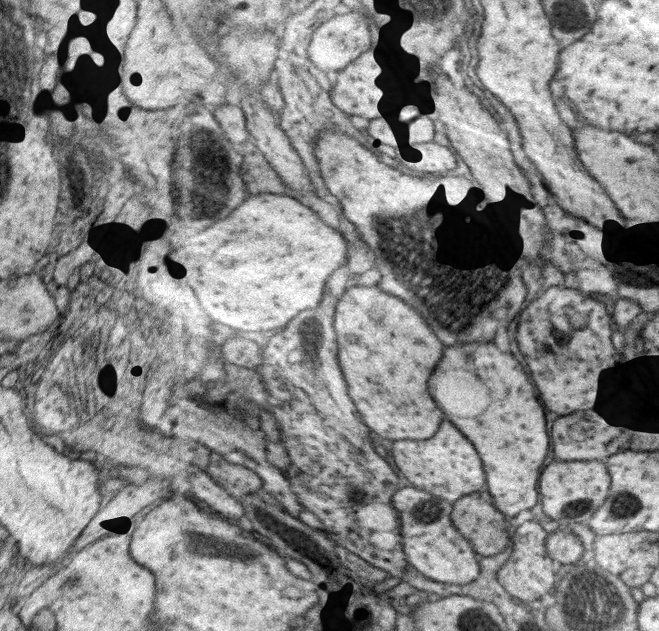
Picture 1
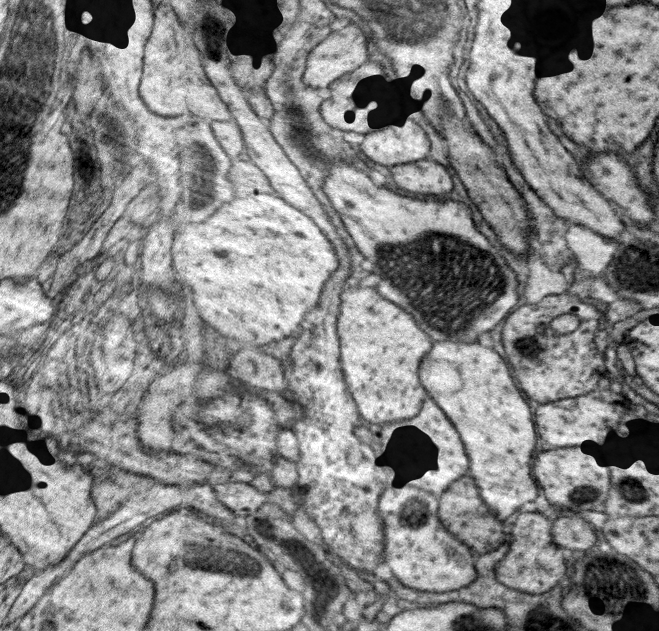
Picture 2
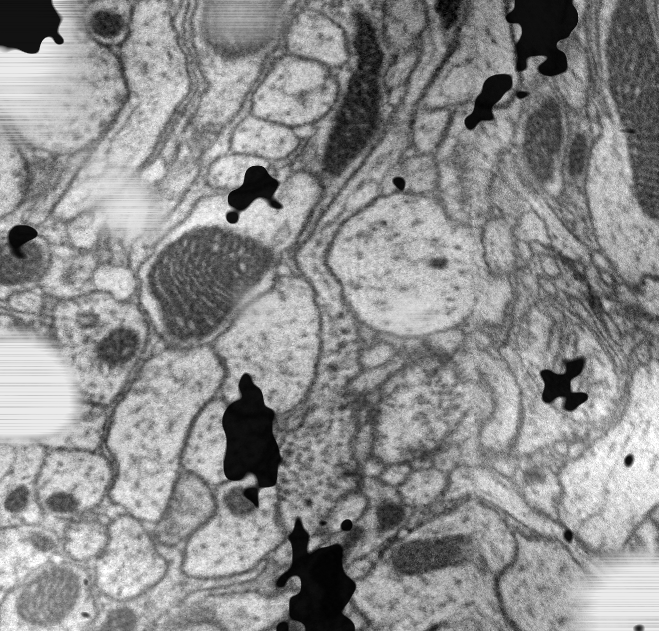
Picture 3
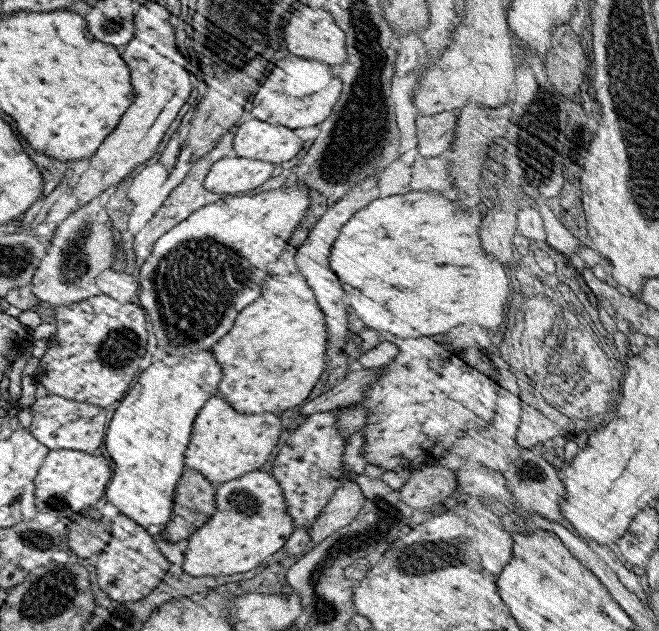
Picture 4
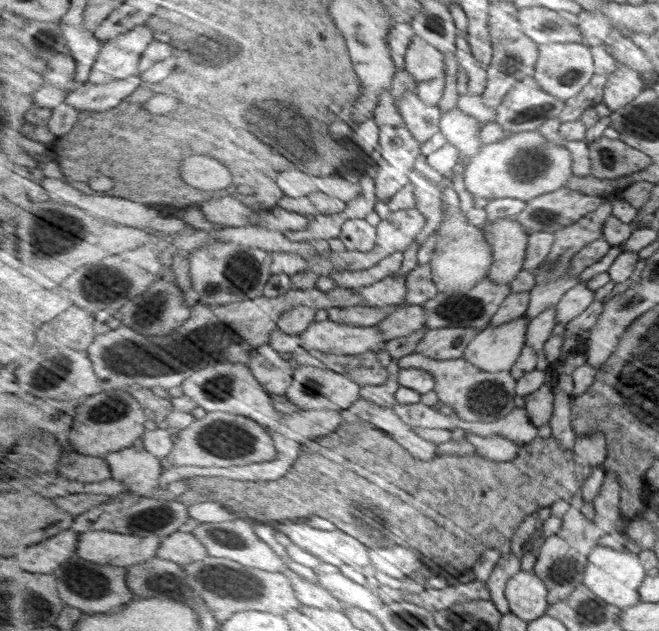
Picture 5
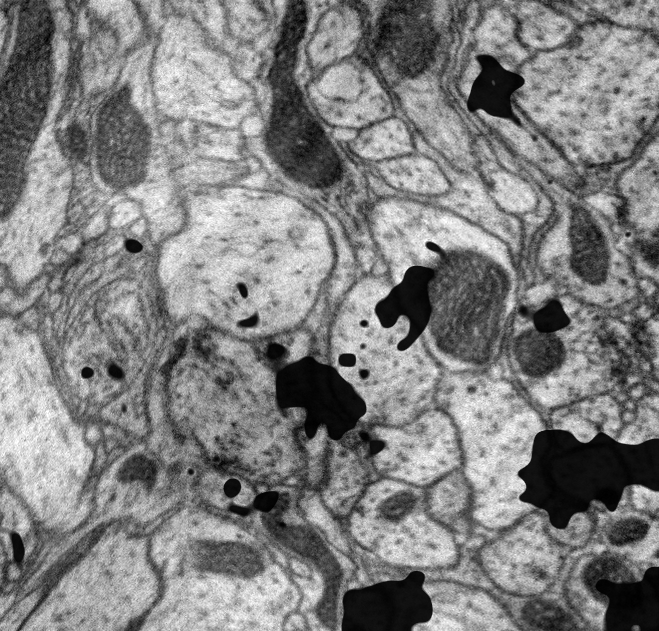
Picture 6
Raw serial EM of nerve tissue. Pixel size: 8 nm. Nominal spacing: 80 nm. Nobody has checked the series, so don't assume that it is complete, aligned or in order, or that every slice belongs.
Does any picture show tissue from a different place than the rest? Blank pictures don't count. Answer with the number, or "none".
5

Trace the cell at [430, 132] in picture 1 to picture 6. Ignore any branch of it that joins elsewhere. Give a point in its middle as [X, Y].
[390, 138]

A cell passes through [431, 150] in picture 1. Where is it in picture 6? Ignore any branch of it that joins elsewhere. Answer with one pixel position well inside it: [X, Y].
[416, 174]

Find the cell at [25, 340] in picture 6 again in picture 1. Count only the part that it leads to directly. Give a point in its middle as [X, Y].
[44, 499]

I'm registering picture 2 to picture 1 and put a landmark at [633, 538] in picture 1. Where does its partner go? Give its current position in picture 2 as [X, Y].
[646, 524]

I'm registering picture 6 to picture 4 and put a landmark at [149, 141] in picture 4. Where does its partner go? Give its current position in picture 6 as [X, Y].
[508, 140]

